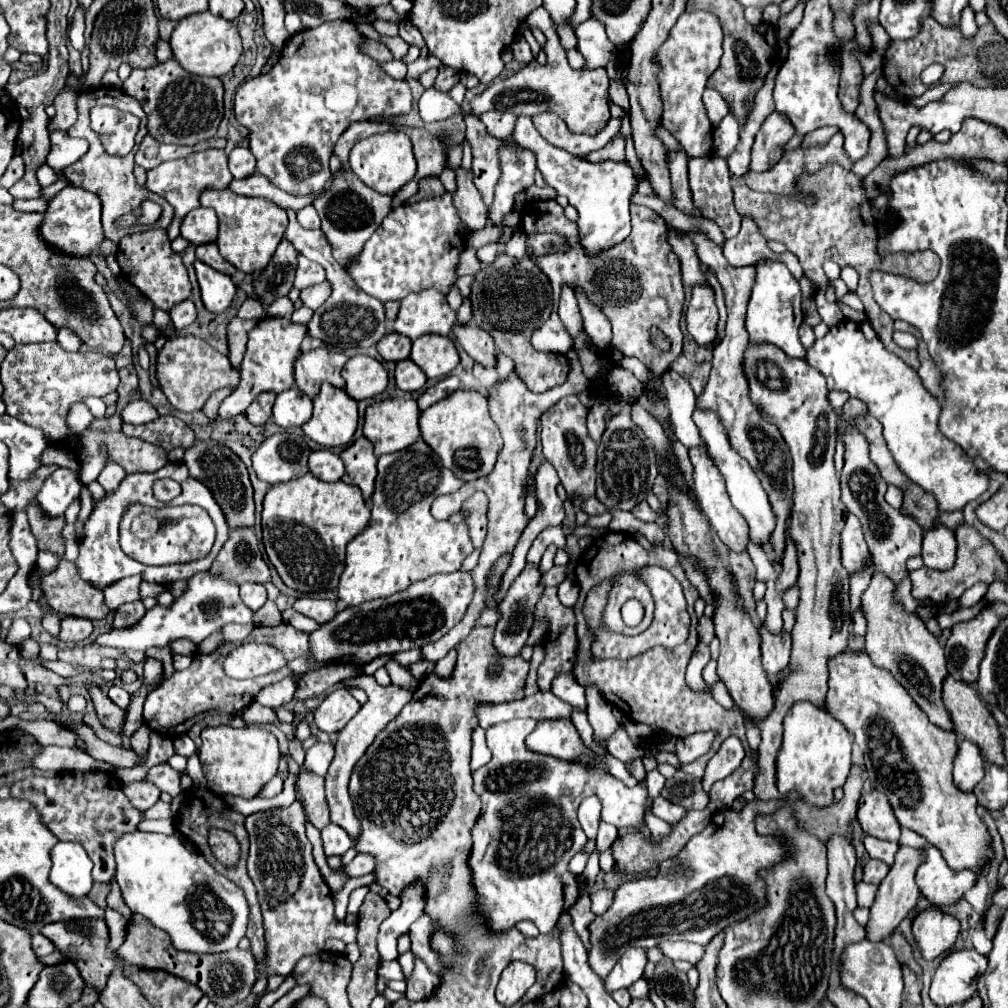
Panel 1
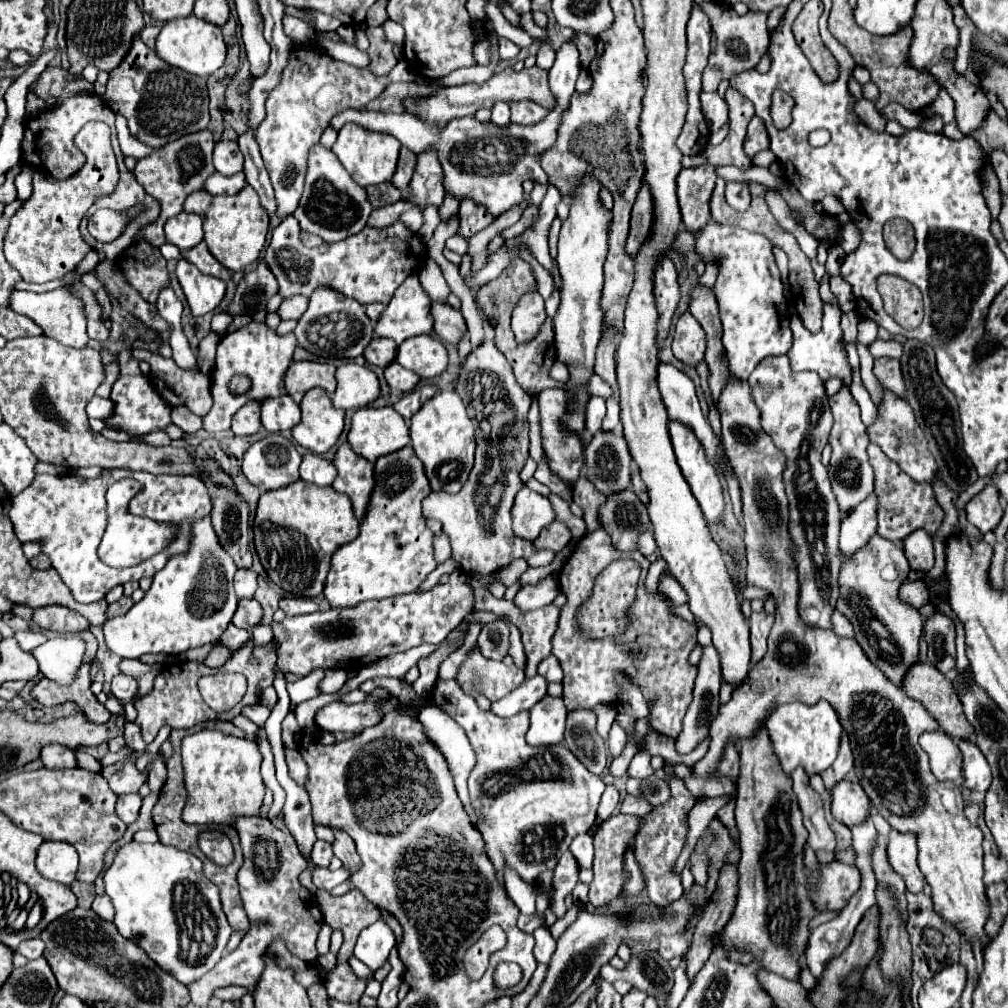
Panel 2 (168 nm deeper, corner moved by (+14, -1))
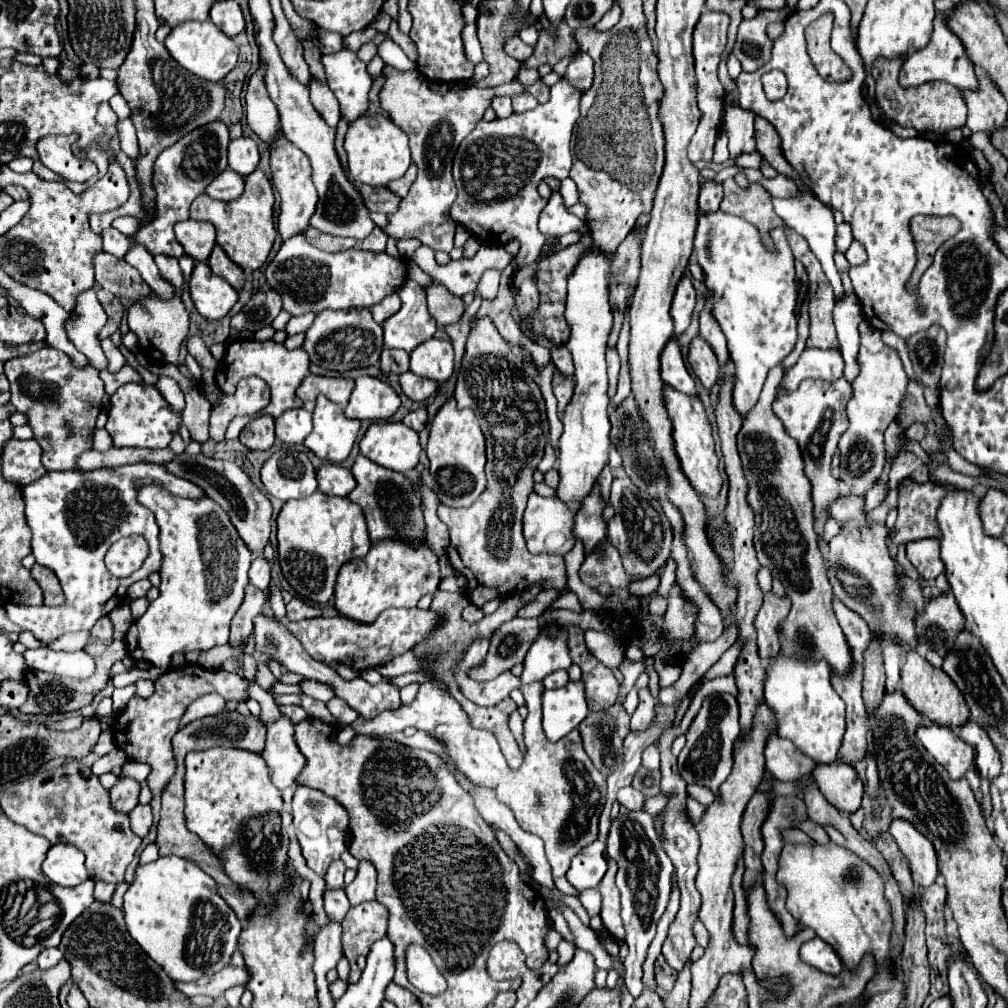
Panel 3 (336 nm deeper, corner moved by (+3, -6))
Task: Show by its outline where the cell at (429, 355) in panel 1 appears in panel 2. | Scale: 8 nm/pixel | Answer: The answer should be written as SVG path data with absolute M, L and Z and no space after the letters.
M418 335L406 339L398 347L396 361L402 367L418 373L418 377L430 379L440 375L446 369L448 353L446 347L432 335Z

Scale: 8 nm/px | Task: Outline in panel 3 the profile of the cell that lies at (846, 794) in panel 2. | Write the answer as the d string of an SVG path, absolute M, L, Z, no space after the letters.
M829 762L829 764L815 764L813 768L813 780L819 786L819 790L823 792L823 796L837 806L843 812L855 812L861 806L863 800L863 782L859 780L857 772L853 766L845 766L845 762Z

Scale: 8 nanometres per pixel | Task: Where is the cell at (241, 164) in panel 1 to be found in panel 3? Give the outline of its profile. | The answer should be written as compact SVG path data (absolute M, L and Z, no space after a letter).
M237 138L229 144L229 166L241 176L251 174L259 164L259 150L251 138Z

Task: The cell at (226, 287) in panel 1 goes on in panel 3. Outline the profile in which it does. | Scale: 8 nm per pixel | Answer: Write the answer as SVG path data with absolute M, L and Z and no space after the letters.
M197 262L189 280L189 292L197 312L207 320L221 320L237 302L237 290L221 276L215 276L207 262Z

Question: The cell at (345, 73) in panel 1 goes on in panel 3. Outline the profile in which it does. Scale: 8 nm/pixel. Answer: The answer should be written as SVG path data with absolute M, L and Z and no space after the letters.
M277 140L275 148L271 150L271 174L273 174L273 184L277 186L279 196L281 196L279 218L277 218L277 230L279 230L281 238L287 240L295 234L303 234L309 226L309 218L313 216L317 200L319 200L317 190L311 182L309 158L297 146L293 146L289 140Z

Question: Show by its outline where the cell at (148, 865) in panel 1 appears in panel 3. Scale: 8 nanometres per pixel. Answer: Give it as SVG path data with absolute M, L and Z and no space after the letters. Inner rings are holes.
M163 856L151 864L139 866L135 880L125 894L123 912L127 930L137 944L169 974L169 978L181 982L193 982L225 968L241 934L241 922L217 894L215 880L195 862L179 856ZM191 926L193 934L199 936L195 938L199 942L199 956L187 960L185 956Z

